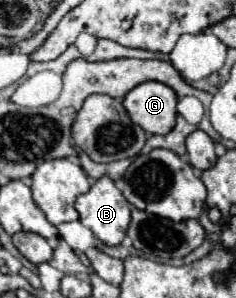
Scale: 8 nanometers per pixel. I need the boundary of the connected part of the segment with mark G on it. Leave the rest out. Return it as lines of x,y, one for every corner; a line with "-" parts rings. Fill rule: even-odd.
145,81
125,95
123,105
131,121
147,133
165,135
175,127
177,95
169,85

